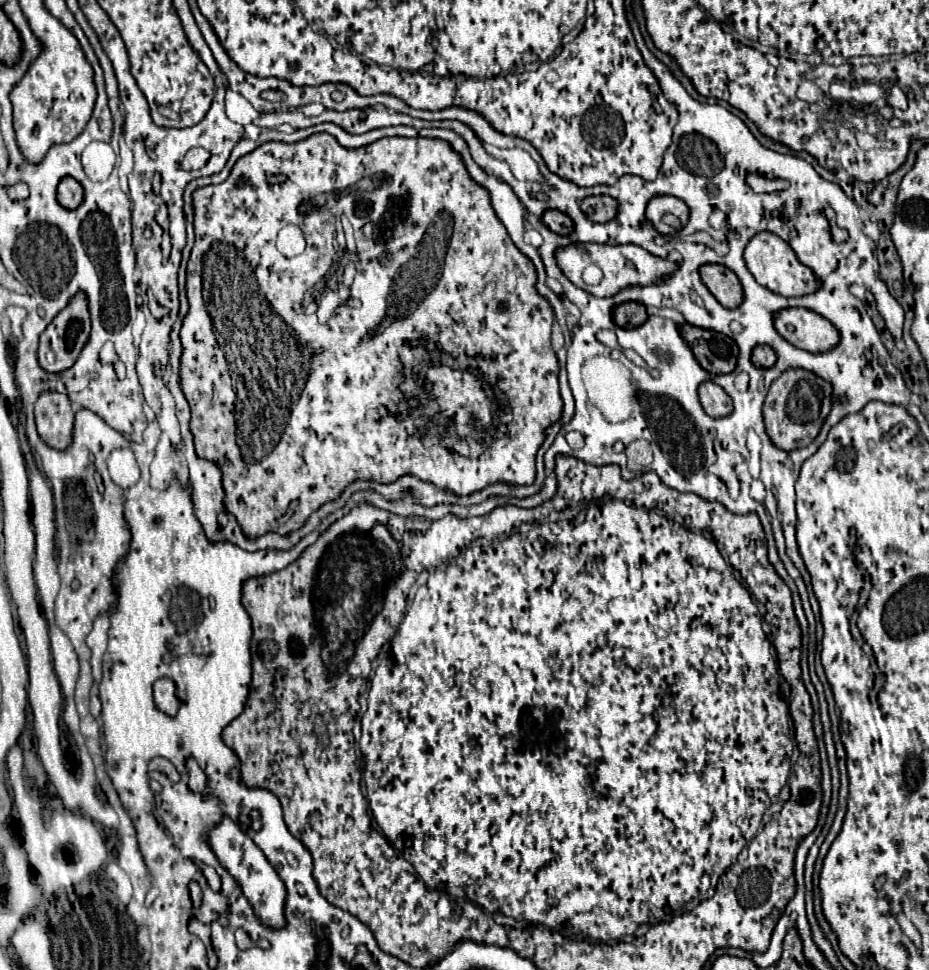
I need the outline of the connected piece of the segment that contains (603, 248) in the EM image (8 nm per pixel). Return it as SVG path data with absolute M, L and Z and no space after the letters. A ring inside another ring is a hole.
M570 243L566 247L556 249L556 263L562 269L562 273L580 289L596 295L596 297L612 297L616 295L620 289L630 287L630 285L650 285L650 283L658 283L664 275L672 273L678 263L670 263L668 259L660 259L650 255L648 251L644 251L638 245L598 245L598 243ZM588 265L598 265L604 273L604 279L590 287L582 281L582 271Z

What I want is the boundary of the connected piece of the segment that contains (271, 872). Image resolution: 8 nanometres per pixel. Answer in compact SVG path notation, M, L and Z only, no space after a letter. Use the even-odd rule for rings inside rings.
M224 817L208 833L208 845L212 847L220 865L236 879L236 883L240 885L244 897L250 901L250 905L252 905L256 917L262 921L262 925L266 925L270 929L284 927L284 923L286 923L286 917L284 917L286 887L284 887L284 881L278 877L276 869L264 857L264 853L256 847L256 843L232 819Z

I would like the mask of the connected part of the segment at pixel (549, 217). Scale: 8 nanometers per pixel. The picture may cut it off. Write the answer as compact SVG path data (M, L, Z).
M544 211L544 215L540 219L548 229L552 229L558 235L570 235L574 229L574 223L570 221L570 217L560 211Z

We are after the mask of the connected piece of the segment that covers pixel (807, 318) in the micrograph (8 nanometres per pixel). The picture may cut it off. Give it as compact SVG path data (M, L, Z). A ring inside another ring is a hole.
M800 307L778 311L774 315L774 327L788 343L810 353L824 353L840 341L840 333L828 319Z

